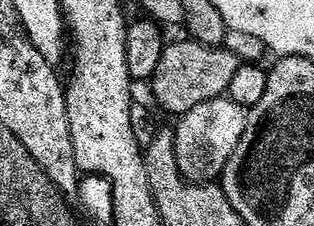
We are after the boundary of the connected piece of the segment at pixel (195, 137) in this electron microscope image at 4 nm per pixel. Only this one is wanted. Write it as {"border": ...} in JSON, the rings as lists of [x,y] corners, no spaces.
{"border":[[[225,95],[218,99],[210,99],[210,103],[198,103],[198,107],[194,107],[189,113],[183,114],[183,116],[177,120],[180,122],[174,125],[176,162],[180,168],[180,172],[184,174],[185,178],[191,179],[196,183],[203,182],[205,179],[219,178],[224,172],[230,155],[234,155],[234,151],[246,131],[249,110],[247,108],[243,109],[238,102],[231,101],[230,98],[231,96]]]}

